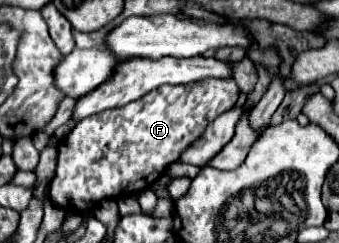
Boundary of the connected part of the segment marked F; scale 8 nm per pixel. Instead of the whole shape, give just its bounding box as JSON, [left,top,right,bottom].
[48,77,238,213]

